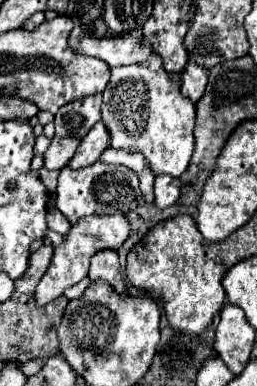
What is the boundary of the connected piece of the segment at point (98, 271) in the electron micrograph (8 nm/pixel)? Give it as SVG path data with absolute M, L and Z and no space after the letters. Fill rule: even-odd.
M99 251L91 257L91 267L89 267L89 277L91 281L107 281L111 287L119 293L125 291L125 281L119 271L119 257L117 251Z

